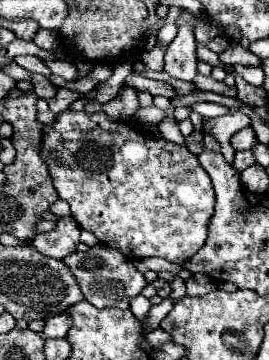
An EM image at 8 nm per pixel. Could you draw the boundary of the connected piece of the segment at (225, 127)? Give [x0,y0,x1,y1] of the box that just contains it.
[203,111,251,165]

